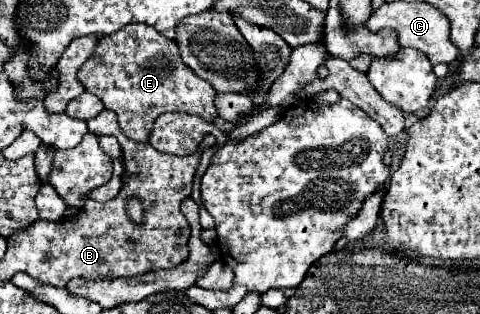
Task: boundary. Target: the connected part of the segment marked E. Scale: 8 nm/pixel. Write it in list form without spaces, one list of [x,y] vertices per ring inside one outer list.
[[[133,23],[117,33],[99,37],[93,55],[83,63],[77,77],[85,91],[97,95],[105,109],[117,113],[121,131],[133,141],[145,143],[155,119],[167,111],[183,111],[207,121],[217,117],[213,105],[217,91],[183,65],[175,41],[143,23]]]

